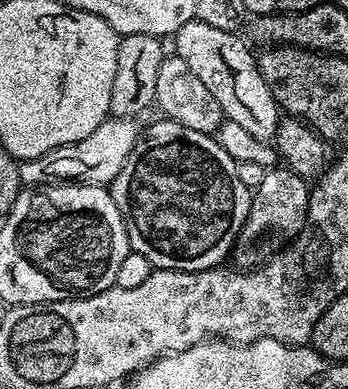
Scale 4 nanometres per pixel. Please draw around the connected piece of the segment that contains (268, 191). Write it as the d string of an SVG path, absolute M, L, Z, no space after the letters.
M289 169L267 170L264 181L253 188L250 196L248 217L244 221L238 241L234 244L232 259L239 268L249 269L259 266L283 247L293 243L294 238L306 224L310 187L303 176Z

